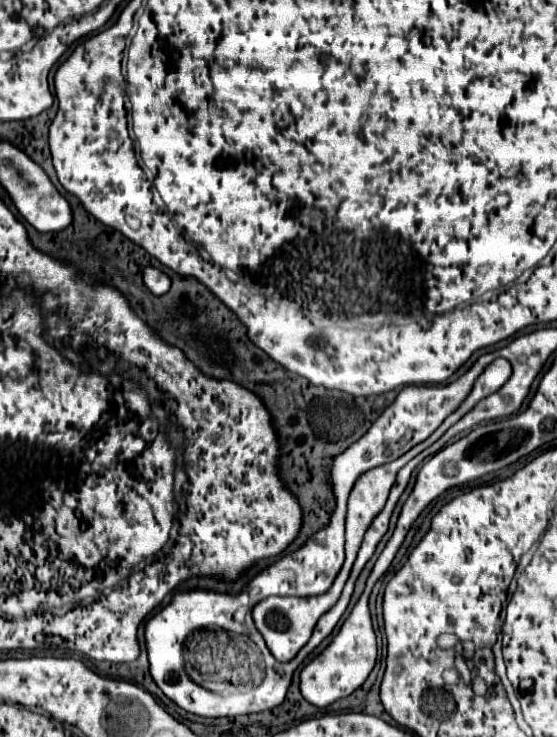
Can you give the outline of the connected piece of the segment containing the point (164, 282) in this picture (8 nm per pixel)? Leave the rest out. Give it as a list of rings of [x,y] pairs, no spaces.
[[[148,267],[144,271],[144,283],[146,287],[154,293],[154,295],[164,295],[168,289],[170,289],[170,279],[168,275],[164,275],[162,271],[154,269],[154,267]]]

